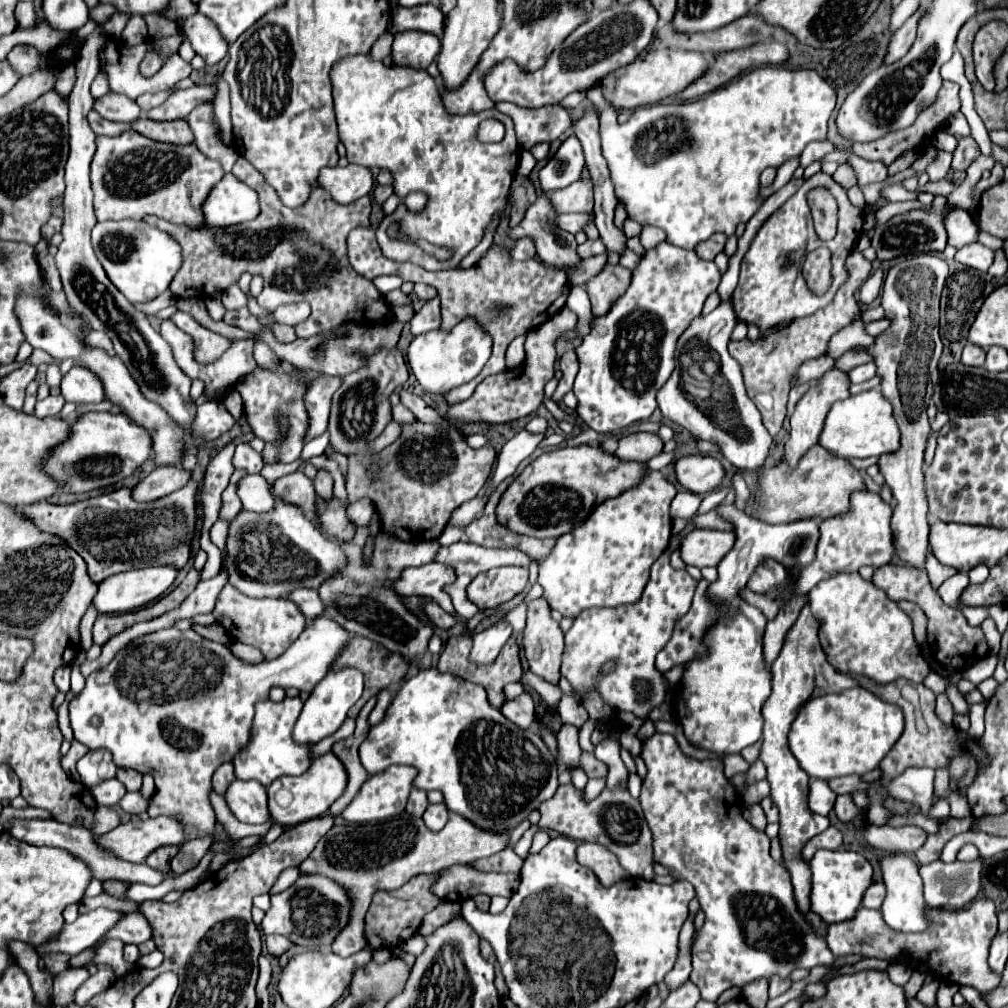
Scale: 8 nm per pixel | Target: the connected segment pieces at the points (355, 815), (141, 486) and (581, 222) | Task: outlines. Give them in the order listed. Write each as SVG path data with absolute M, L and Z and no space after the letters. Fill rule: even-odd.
M392 765L382 773L372 775L370 779L366 779L366 783L360 787L358 795L352 799L352 803L344 809L342 817L348 823L366 823L372 821L382 821L396 817L400 813L404 813L410 791L414 789L414 779L416 779L416 769L414 767L406 767L406 765Z
M176 465L176 467L158 467L134 487L132 495L138 501L160 499L160 497L184 487L190 479L192 479L192 471L186 471L180 465Z
M572 213L572 215L560 215L558 225L568 233L578 233L586 227L586 223L592 223L592 221L594 221L592 213Z

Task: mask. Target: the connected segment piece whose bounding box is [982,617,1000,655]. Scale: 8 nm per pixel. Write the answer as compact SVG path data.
M990 617L982 623L982 631L984 631L988 643L992 643L992 655L996 655L1000 651L1000 635L998 635L998 631L994 627L994 621Z

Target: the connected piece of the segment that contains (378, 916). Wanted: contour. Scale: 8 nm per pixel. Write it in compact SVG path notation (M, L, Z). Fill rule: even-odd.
M416 875L400 889L378 891L374 895L366 915L366 939L374 949L386 945L398 945L416 933L416 929L422 923L422 917L440 903L440 899L436 899L436 895L430 893L430 885L434 883L434 879L436 875Z

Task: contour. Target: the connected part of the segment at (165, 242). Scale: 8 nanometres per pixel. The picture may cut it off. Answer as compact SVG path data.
M136 219L96 223L92 229L92 245L104 271L108 273L108 279L130 303L156 299L168 289L174 275L182 267L180 243L172 235Z

